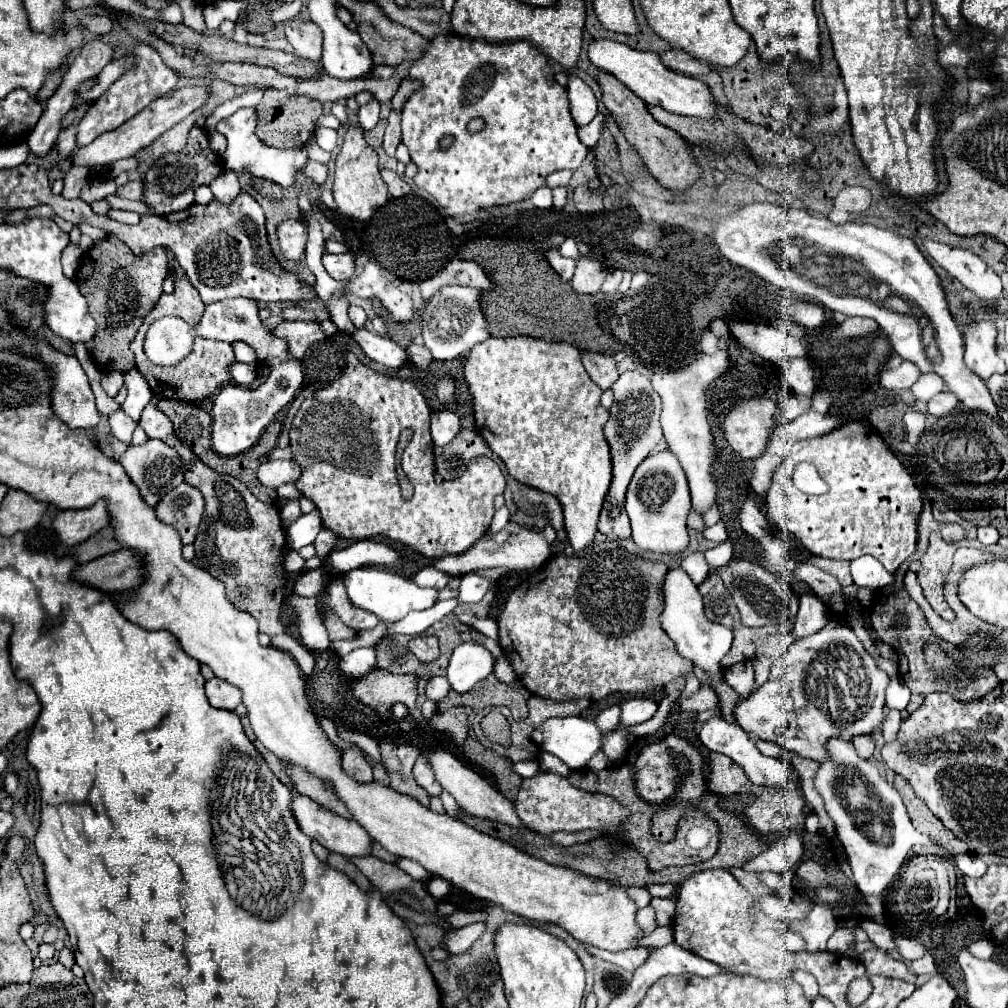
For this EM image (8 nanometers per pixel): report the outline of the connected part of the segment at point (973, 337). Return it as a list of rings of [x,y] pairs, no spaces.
[[[971,322],[965,326],[965,362],[981,378],[1005,372],[1005,362],[997,354],[997,328],[993,322]]]

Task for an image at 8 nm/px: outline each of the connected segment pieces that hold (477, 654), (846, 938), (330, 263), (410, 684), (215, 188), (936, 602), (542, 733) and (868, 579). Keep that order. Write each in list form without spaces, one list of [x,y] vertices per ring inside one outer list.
[[[461,644],[455,648],[449,668],[447,680],[455,692],[469,692],[479,680],[493,672],[493,656],[479,644]]]
[[[837,928],[831,938],[827,940],[827,950],[833,952],[833,954],[845,954],[847,946],[855,942],[855,936],[849,932],[849,930],[843,930],[843,928]]]
[[[323,254],[323,266],[335,280],[349,280],[355,272],[355,262],[351,254]]]
[[[377,668],[353,684],[351,696],[367,706],[373,706],[375,712],[387,720],[395,702],[401,702],[407,708],[415,706],[415,680],[415,676],[393,676]]]
[[[225,170],[217,180],[213,180],[209,184],[209,188],[215,194],[215,200],[221,202],[221,204],[231,204],[241,194],[237,174],[231,172],[231,170]]]
[[[931,532],[929,536],[929,548],[919,558],[921,568],[917,572],[917,580],[923,588],[923,594],[931,608],[941,616],[955,616],[951,606],[943,598],[943,580],[951,568],[953,552],[957,550],[957,544],[949,544],[941,538],[939,532]]]
[[[553,716],[553,718],[547,718],[543,724],[539,724],[539,728],[535,728],[531,732],[531,740],[535,740],[535,744],[539,746],[541,752],[549,752],[549,754],[557,756],[571,770],[583,770],[587,760],[603,746],[605,736],[607,734],[603,734],[599,730],[595,720],[587,720],[583,716],[565,716],[565,718]]]
[[[861,556],[851,562],[851,574],[857,586],[879,590],[895,582],[895,572],[887,572],[883,564],[879,564],[873,556]]]

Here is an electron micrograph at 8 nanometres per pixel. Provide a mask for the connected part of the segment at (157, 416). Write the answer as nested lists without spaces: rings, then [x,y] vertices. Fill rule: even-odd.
[[[153,396],[153,400],[143,410],[139,424],[149,438],[163,440],[165,444],[169,444],[171,448],[177,450],[177,454],[181,456],[185,482],[195,486],[205,498],[205,514],[201,518],[201,528],[197,532],[197,540],[195,540],[195,562],[201,568],[205,568],[207,572],[213,572],[213,576],[225,584],[227,596],[237,608],[241,608],[241,610],[249,612],[253,618],[257,618],[259,632],[265,632],[271,638],[277,634],[283,634],[285,624],[281,622],[281,606],[285,600],[287,580],[283,576],[279,576],[275,566],[283,566],[283,554],[285,554],[287,540],[285,540],[285,530],[281,526],[279,510],[273,504],[259,502],[241,480],[237,480],[229,474],[221,476],[219,472],[205,466],[175,436],[173,424],[155,406],[157,402],[159,402],[159,398]],[[247,584],[253,584],[251,598],[241,600],[239,590],[243,590],[243,586],[247,586]]]

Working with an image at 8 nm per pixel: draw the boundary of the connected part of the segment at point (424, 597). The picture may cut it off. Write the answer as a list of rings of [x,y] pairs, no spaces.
[[[355,568],[349,570],[343,576],[343,584],[349,596],[349,602],[361,610],[367,610],[375,614],[381,622],[399,622],[407,612],[411,610],[425,610],[431,608],[437,600],[439,590],[433,588],[421,588],[415,582],[393,574],[389,570],[377,570],[377,568]]]

